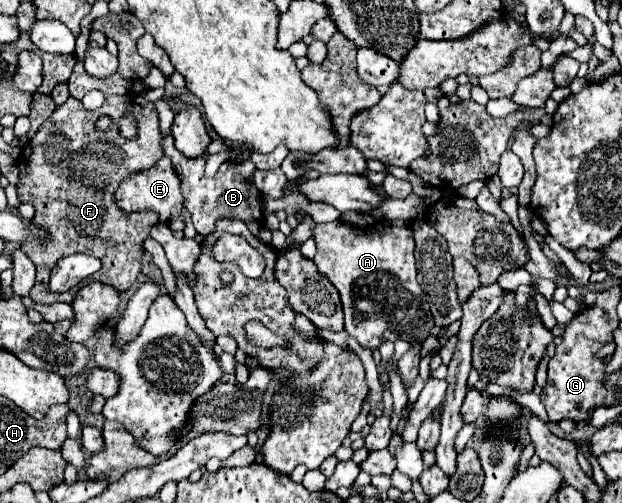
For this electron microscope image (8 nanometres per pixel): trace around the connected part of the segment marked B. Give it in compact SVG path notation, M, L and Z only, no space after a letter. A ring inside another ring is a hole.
M166 136L164 138L164 154L172 160L174 170L178 172L180 180L182 180L182 194L184 194L184 206L192 216L194 228L198 234L206 236L210 232L214 232L214 226L218 220L222 218L238 218L242 222L248 224L250 232L258 234L264 226L264 212L258 200L258 190L254 188L252 182L248 182L238 170L236 170L236 162L224 162L216 174L214 180L204 176L204 168L202 168L202 158L186 158L182 156L182 152L178 152L174 148L174 138ZM256 224L256 226L254 226Z

